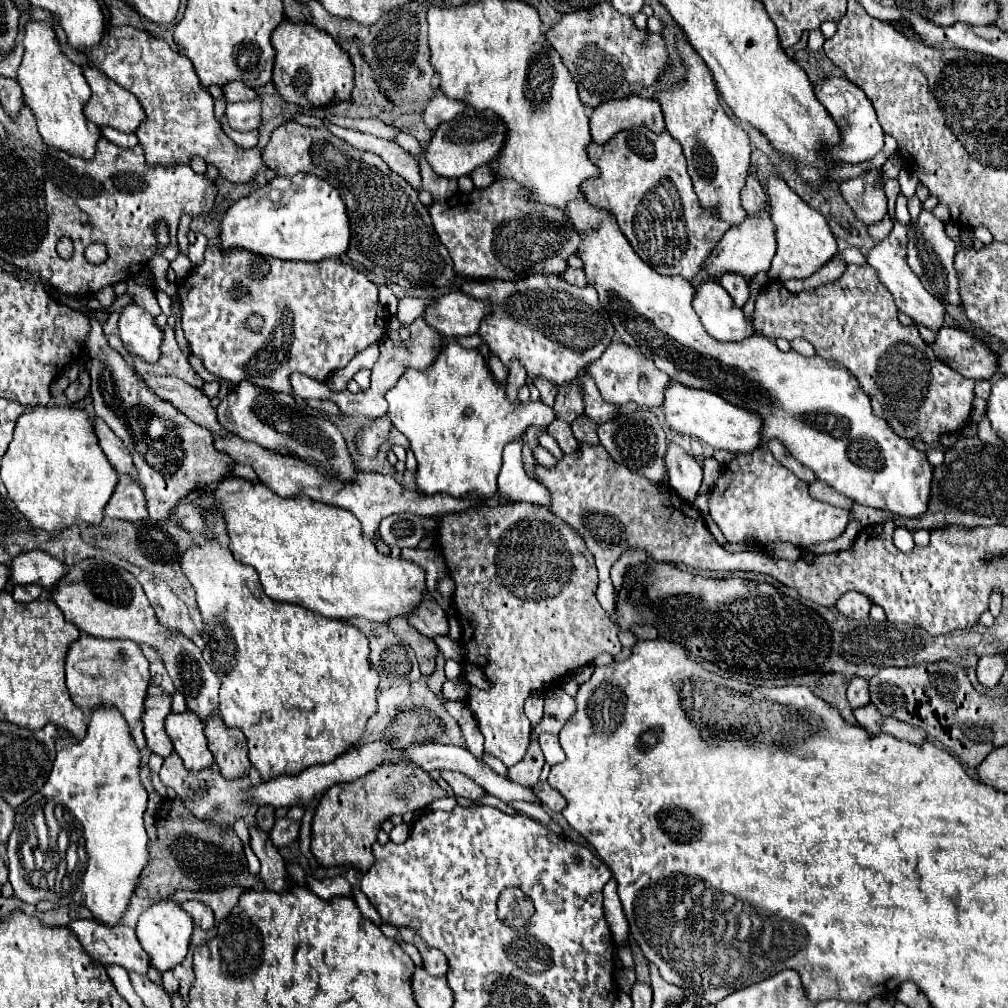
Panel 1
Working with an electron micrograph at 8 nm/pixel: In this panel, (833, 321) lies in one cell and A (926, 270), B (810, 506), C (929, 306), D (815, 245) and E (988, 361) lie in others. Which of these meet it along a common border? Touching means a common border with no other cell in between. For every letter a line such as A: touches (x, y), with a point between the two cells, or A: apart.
A: apart
B: apart
C: touches (884, 286)
D: touches (777, 280)
E: touches (949, 365)

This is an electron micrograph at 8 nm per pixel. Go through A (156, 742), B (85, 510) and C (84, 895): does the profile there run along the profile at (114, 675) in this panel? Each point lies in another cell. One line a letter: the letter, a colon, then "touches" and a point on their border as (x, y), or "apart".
A: touches (142, 716)
B: apart
C: touches (123, 718)

